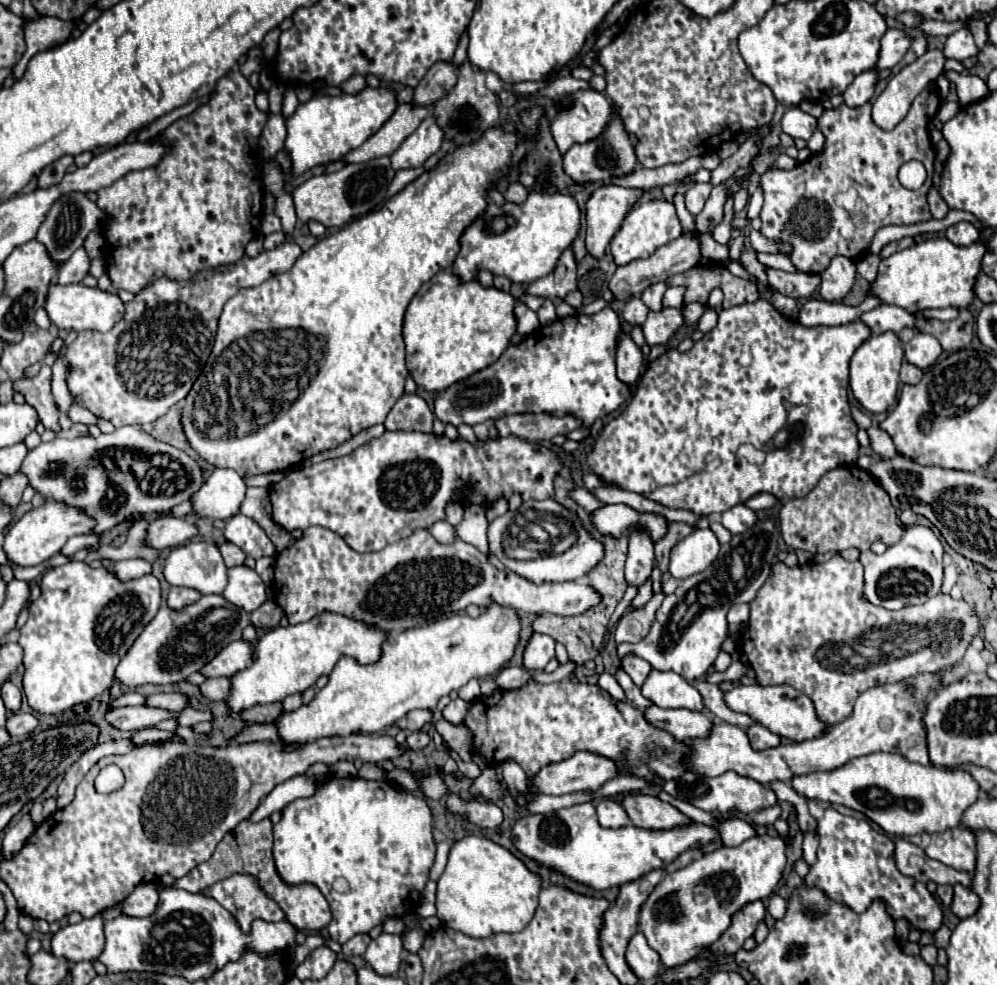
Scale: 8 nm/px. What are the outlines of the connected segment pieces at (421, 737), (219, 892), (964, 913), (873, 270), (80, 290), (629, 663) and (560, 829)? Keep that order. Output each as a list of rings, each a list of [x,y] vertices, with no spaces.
[[[414,731],[414,733],[410,733],[410,735],[408,735],[408,749],[410,749],[410,751],[422,751],[428,743],[430,743],[428,733]]]
[[[232,875],[200,891],[206,897],[214,897],[226,911],[234,915],[242,933],[250,933],[250,923],[254,919],[264,919],[268,923],[286,921],[280,905],[270,899],[254,875]]]
[[[954,885],[954,901],[952,901],[954,915],[958,915],[960,919],[966,919],[974,915],[978,907],[980,907],[980,897],[970,887]]]
[[[868,253],[864,259],[860,259],[856,263],[858,267],[858,273],[868,281],[868,283],[874,283],[876,277],[878,277],[878,265],[880,265],[880,257],[874,255],[874,253]]]
[[[82,283],[64,285],[64,287],[62,285],[50,285],[44,309],[48,311],[50,321],[58,329],[66,329],[66,331],[70,331],[70,329],[72,331],[92,329],[92,331],[102,331],[104,333],[104,331],[110,331],[126,315],[124,301],[116,293],[102,291],[100,287],[86,287]]]
[[[624,657],[622,659],[622,669],[630,675],[630,679],[642,687],[642,681],[646,681],[646,677],[650,675],[650,663],[640,659],[640,657]]]
[[[584,801],[582,805],[572,805],[566,809],[558,809],[558,813],[546,815],[524,815],[516,821],[512,829],[512,843],[530,859],[552,867],[566,877],[590,885],[594,889],[608,889],[614,885],[624,885],[634,881],[652,869],[666,869],[678,855],[690,849],[700,849],[716,839],[720,839],[718,825],[724,823],[726,817],[716,817],[714,825],[704,823],[688,823],[664,831],[640,829],[634,825],[626,825],[620,829],[606,829],[596,819],[596,809],[592,801]]]

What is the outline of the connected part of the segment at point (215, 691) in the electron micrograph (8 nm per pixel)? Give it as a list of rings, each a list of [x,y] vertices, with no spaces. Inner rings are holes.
[[[216,677],[216,679],[206,679],[200,685],[200,691],[206,699],[212,701],[226,701],[226,697],[230,695],[230,679],[228,677]]]

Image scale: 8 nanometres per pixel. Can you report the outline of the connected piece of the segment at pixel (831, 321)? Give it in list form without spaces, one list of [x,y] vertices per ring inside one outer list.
[[[868,297],[862,305],[856,305],[856,307],[842,305],[842,303],[828,303],[828,301],[808,299],[808,301],[802,301],[802,305],[800,305],[798,321],[804,327],[844,325],[844,323],[850,323],[850,321],[858,319],[862,313],[866,313],[866,311],[878,307],[878,305],[882,305],[882,301],[878,301],[878,297]]]

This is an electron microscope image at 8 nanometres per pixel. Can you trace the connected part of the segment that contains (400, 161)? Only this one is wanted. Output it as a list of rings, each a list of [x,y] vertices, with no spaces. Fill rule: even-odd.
[[[434,115],[426,117],[420,127],[392,153],[392,167],[406,169],[406,167],[420,167],[424,161],[440,151],[444,137],[442,129],[434,125]]]

